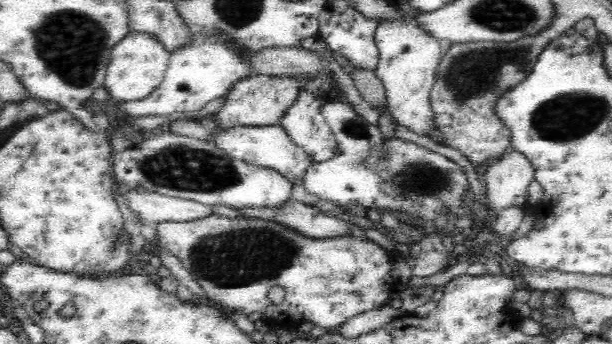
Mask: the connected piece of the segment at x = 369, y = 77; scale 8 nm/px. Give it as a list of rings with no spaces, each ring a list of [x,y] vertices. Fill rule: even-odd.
[[[361,70],[354,71],[350,77],[353,79],[361,97],[365,99],[365,103],[380,116],[389,116],[391,126],[401,125],[398,123],[389,109],[389,100],[385,84],[377,77],[373,71],[363,72]]]

